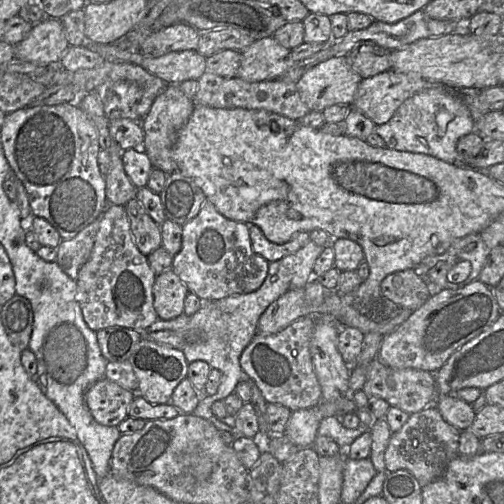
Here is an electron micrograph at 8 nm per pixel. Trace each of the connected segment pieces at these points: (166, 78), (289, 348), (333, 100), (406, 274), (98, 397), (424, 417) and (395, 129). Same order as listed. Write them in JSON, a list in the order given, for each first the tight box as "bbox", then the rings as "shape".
[{"bbox":[141,50,206,85],"shape":[[[184,50],[157,58],[145,56],[141,67],[166,84],[179,85],[186,80],[198,80],[206,72],[206,59],[196,50]]]},{"bbox":[240,315,322,411],"shape":[[[306,315],[276,334],[256,334],[242,352],[240,365],[244,377],[257,385],[267,403],[280,404],[296,411],[313,408],[321,402],[322,390],[310,353],[315,323],[316,317]]]},{"bbox":[296,55,361,112],"shape":[[[337,55],[307,70],[296,87],[310,111],[322,112],[336,104],[350,106],[361,80],[346,55]]]},{"bbox":[379,269,435,311],"shape":[[[407,269],[387,275],[380,284],[379,294],[400,308],[415,311],[435,294],[435,289],[416,275],[414,269]]]},{"bbox":[85,377,138,427],"shape":[[[104,377],[86,391],[85,403],[98,423],[117,427],[129,416],[129,407],[135,394],[138,393],[123,388]]]},{"bbox":[385,404,460,488],"shape":[[[435,404],[411,414],[402,428],[391,435],[385,451],[386,472],[408,470],[423,488],[441,477],[449,462],[459,455],[460,433],[444,420]]]},{"bbox":[374,87,476,164],"shape":[[[434,87],[418,92],[406,99],[388,122],[376,125],[374,132],[384,139],[390,149],[426,154],[450,164],[458,164],[456,144],[461,137],[476,130],[476,123],[457,91]]]}]

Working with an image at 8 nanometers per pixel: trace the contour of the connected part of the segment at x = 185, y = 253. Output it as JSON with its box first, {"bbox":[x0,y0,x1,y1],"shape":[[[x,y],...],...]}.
{"bbox":[172,201,270,300],"shape":[[[210,201],[204,202],[197,216],[182,226],[182,246],[180,251],[173,256],[172,269],[189,292],[202,300],[218,300],[231,295],[251,293],[262,285],[270,262],[253,251],[249,229],[246,223],[224,217]]]}

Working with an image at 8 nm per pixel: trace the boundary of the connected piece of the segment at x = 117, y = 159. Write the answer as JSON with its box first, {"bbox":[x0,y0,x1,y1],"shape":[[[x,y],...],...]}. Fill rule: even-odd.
{"bbox":[105,139,138,206],"shape":[[[112,139],[112,145],[108,150],[111,164],[108,174],[105,176],[106,195],[109,205],[125,206],[137,194],[138,188],[133,185],[124,170],[123,151]]]}

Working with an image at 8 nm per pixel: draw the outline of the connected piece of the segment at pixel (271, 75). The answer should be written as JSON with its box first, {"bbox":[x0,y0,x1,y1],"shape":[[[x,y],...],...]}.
{"bbox":[237,36,294,83],"shape":[[[271,36],[255,40],[241,52],[237,76],[250,83],[278,79],[294,63],[291,50]]]}

